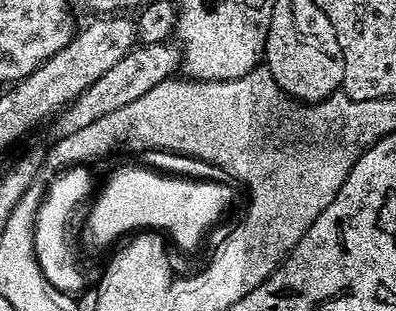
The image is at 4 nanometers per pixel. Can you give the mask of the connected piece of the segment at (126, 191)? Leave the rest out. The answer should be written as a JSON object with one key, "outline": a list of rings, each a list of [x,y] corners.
{"outline":[[[128,166],[116,171],[99,194],[86,220],[86,232],[92,243],[106,246],[126,233],[160,231],[172,236],[182,249],[190,250],[201,242],[231,200],[232,192],[224,184],[170,178],[146,168]]]}

